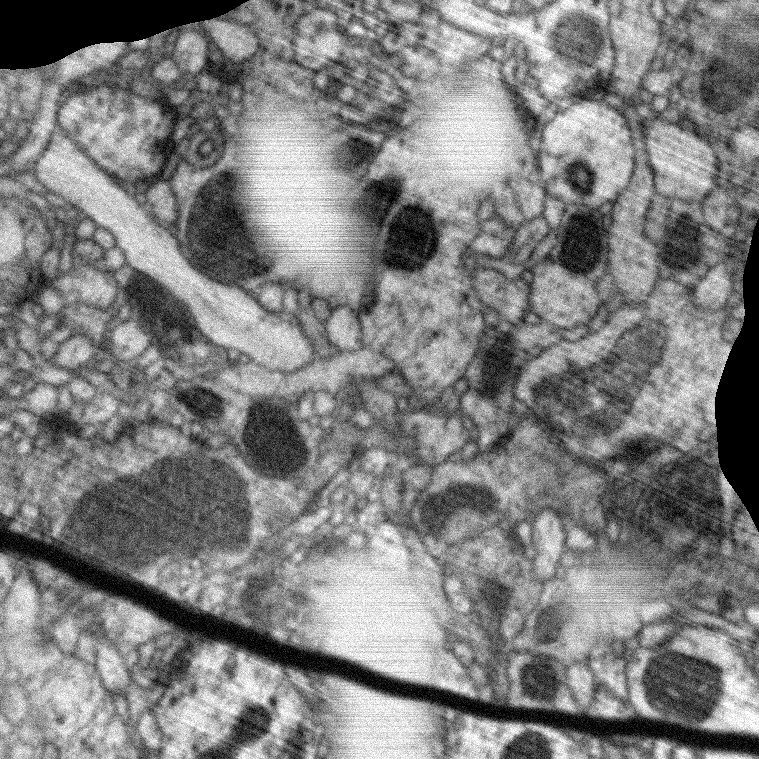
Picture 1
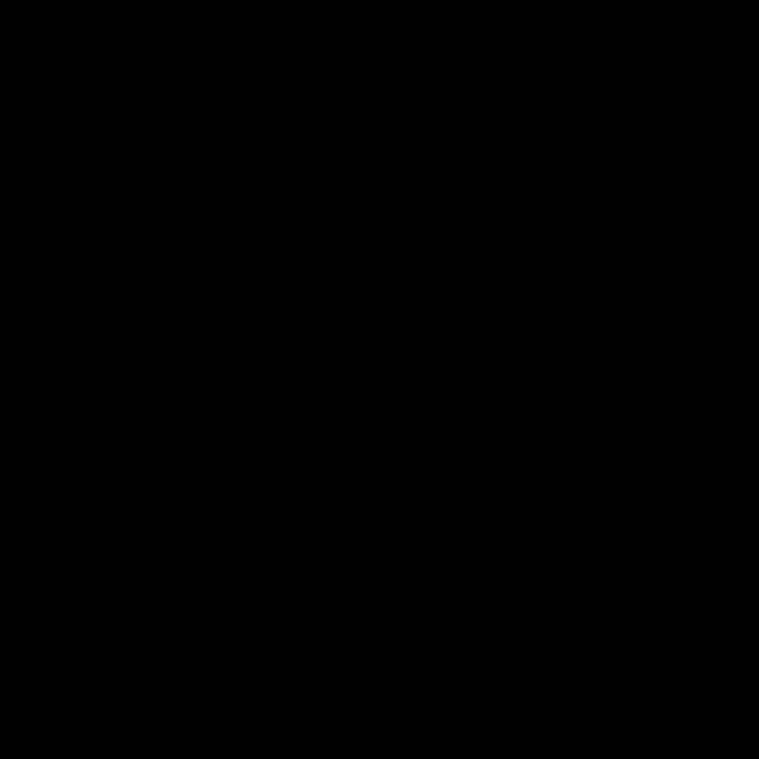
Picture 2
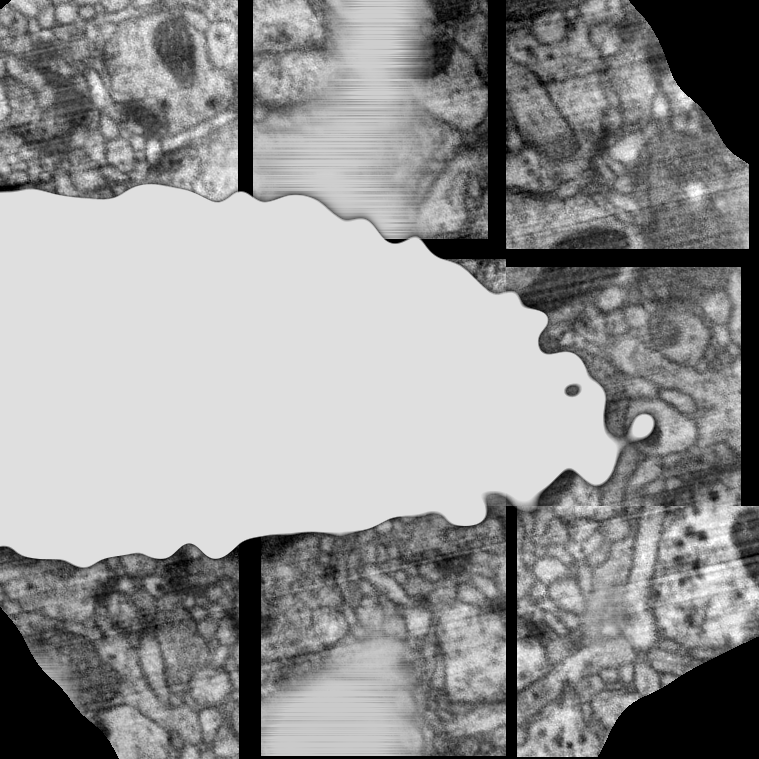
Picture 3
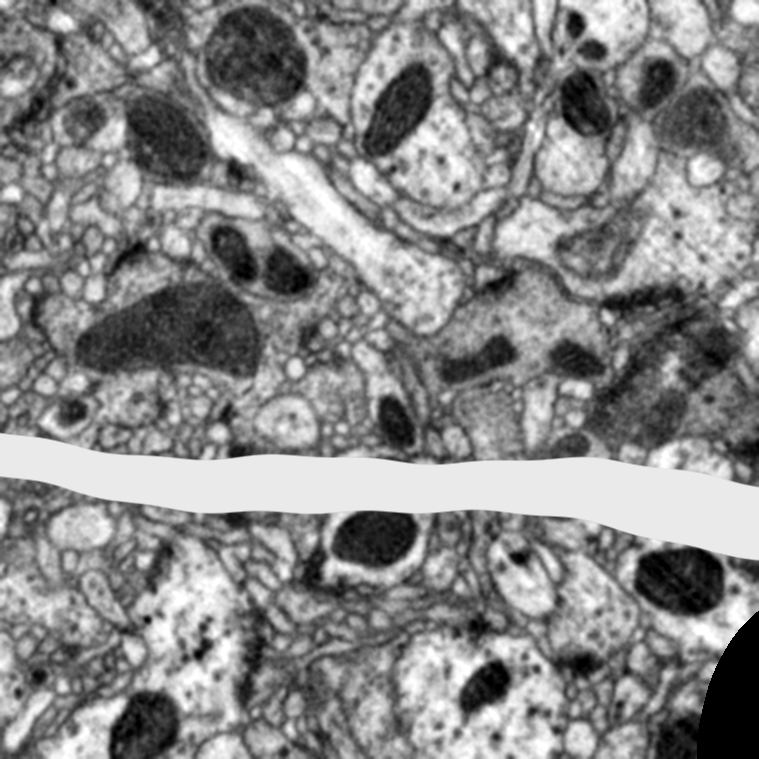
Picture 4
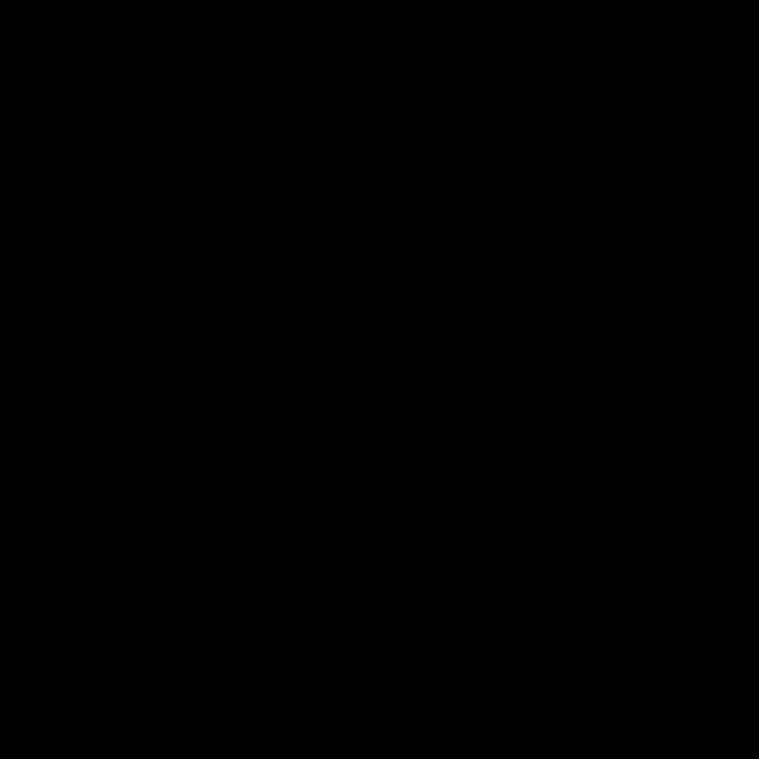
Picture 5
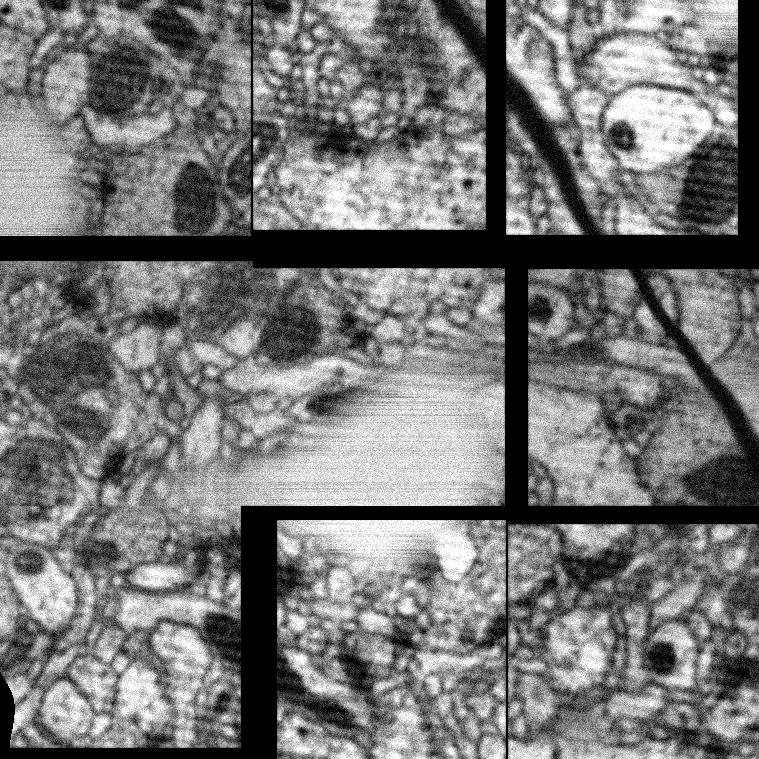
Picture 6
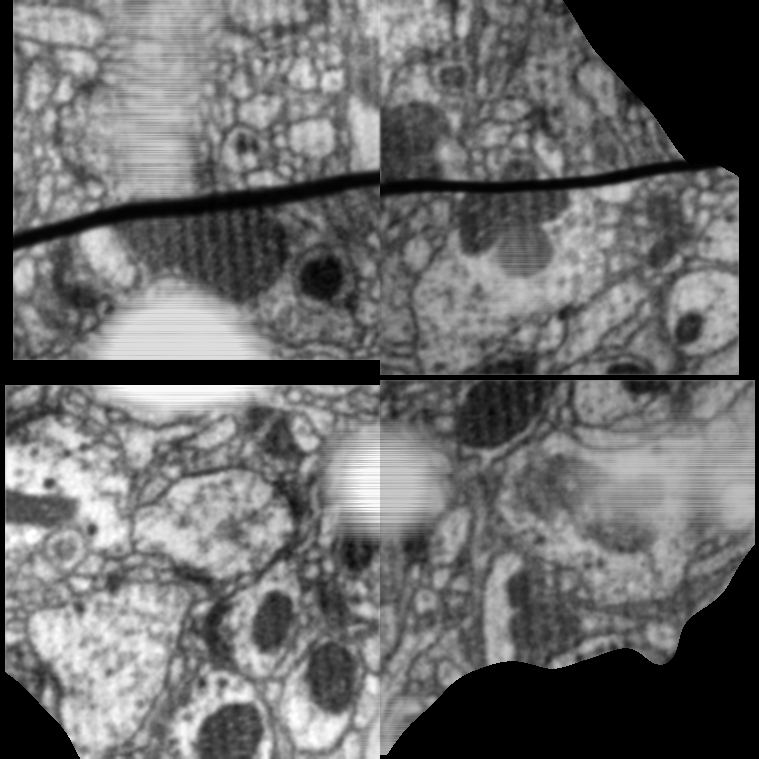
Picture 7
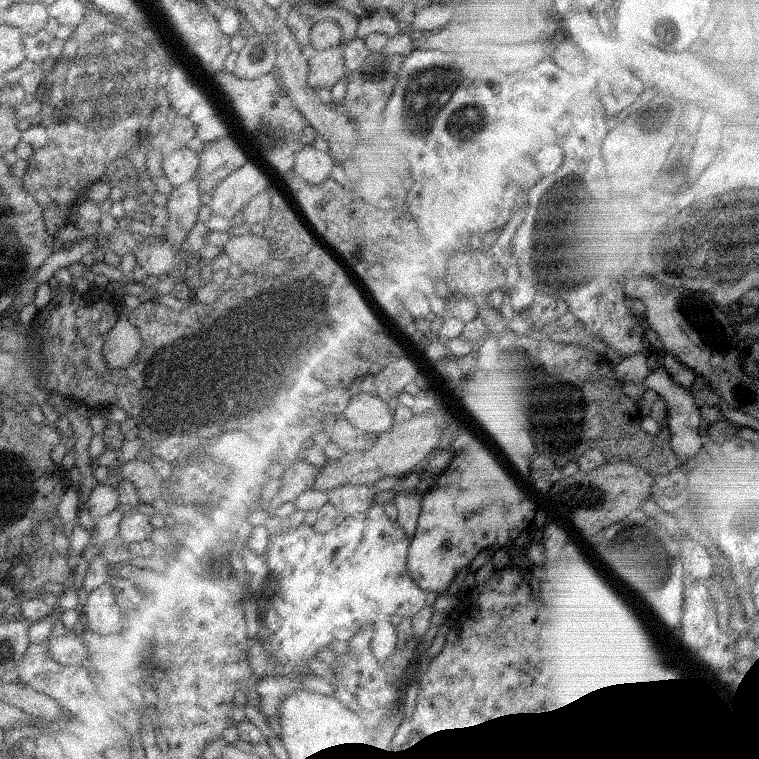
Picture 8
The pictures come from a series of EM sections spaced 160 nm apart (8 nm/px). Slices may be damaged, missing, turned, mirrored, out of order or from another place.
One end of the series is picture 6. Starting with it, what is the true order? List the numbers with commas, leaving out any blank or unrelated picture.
6, 3, 4, 1, 7, 8

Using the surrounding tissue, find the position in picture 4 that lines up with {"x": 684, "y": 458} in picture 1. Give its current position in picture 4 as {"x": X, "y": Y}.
{"x": 689, "y": 306}

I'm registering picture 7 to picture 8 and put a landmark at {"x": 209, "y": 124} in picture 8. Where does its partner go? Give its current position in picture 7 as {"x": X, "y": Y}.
{"x": 346, "y": 70}

